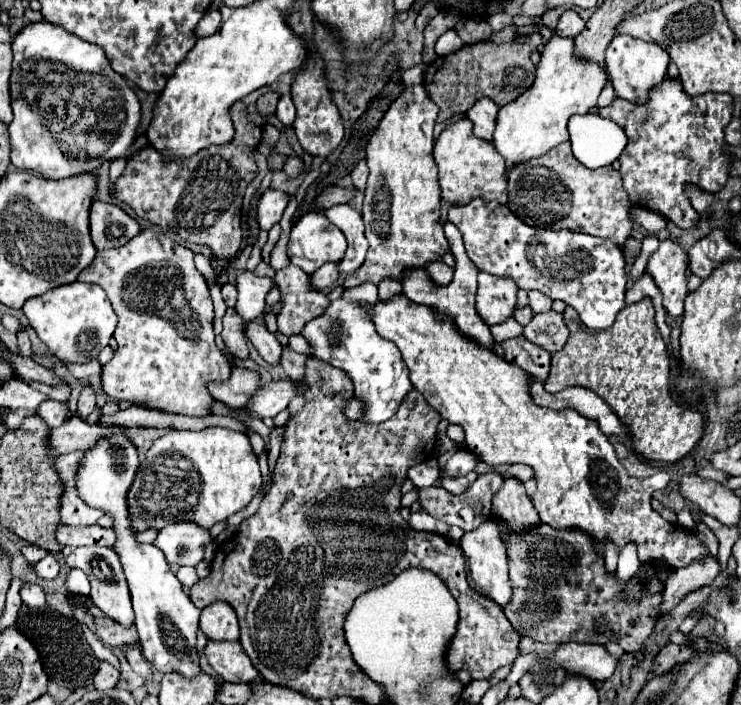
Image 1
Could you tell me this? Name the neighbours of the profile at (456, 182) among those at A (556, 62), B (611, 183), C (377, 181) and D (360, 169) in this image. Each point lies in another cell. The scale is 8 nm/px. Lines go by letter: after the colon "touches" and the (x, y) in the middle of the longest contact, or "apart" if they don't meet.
A: touches (500, 155)
B: touches (506, 189)
C: touches (436, 170)
D: apart

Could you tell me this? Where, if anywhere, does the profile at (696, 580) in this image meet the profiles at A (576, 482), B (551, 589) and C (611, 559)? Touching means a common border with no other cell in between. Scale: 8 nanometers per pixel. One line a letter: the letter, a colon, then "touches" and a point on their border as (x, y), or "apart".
A: touches (690, 562)
B: touches (662, 603)
C: apart

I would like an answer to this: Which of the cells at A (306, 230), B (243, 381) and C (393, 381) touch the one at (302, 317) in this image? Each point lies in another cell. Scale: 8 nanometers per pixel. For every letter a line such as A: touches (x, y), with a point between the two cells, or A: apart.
A: touches (300, 268)
B: apart
C: touches (315, 317)

